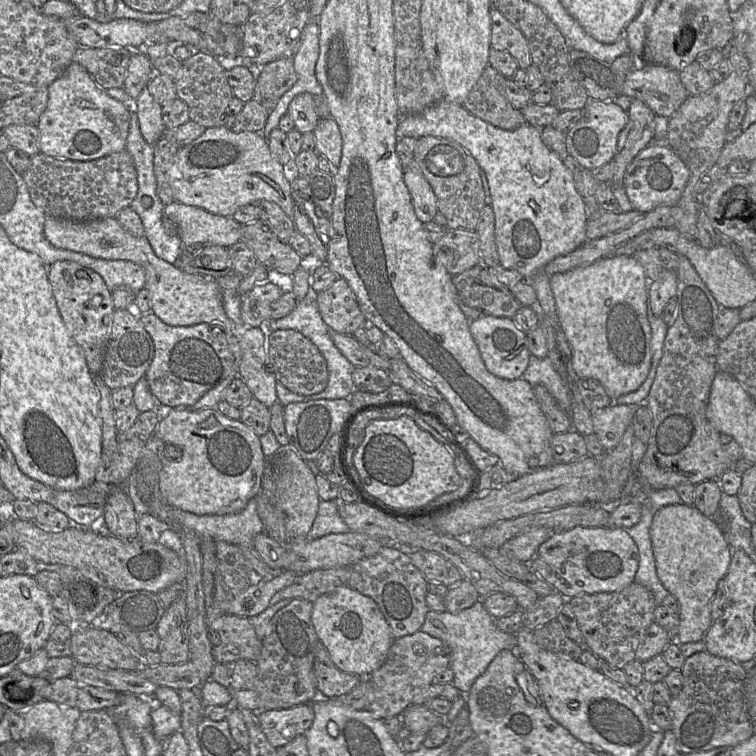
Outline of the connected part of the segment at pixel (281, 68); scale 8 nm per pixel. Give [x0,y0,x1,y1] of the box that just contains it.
[254,57,296,102]

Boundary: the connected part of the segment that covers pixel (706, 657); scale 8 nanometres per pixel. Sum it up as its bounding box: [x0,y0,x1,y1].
[668,650,754,754]

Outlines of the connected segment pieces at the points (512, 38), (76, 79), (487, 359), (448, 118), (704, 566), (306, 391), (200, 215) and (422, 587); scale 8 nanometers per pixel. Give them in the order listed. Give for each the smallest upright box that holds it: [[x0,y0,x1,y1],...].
[[490,9,532,70],[36,61,128,161],[469,316,531,380],[396,99,589,318],[650,505,732,644],[267,329,328,396],[163,201,242,247],[347,545,429,639]]

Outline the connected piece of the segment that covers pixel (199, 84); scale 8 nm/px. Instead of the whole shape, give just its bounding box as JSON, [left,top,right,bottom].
[174,51,234,128]

